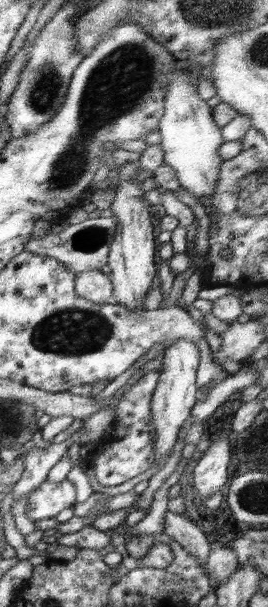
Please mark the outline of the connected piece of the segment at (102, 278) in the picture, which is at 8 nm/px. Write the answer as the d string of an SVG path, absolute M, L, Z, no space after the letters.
M91 269L76 273L74 291L95 304L114 304L113 286L107 269Z

